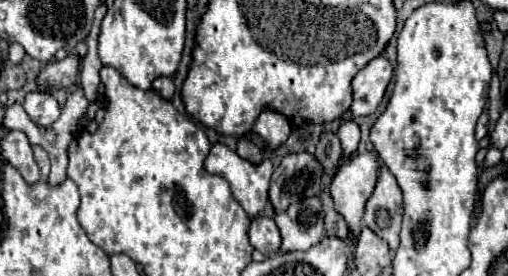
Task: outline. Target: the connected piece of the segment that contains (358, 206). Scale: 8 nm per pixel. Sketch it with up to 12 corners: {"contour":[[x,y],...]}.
{"contour":[[355,155],[329,187],[353,247],[363,207],[375,189],[379,159]]}

